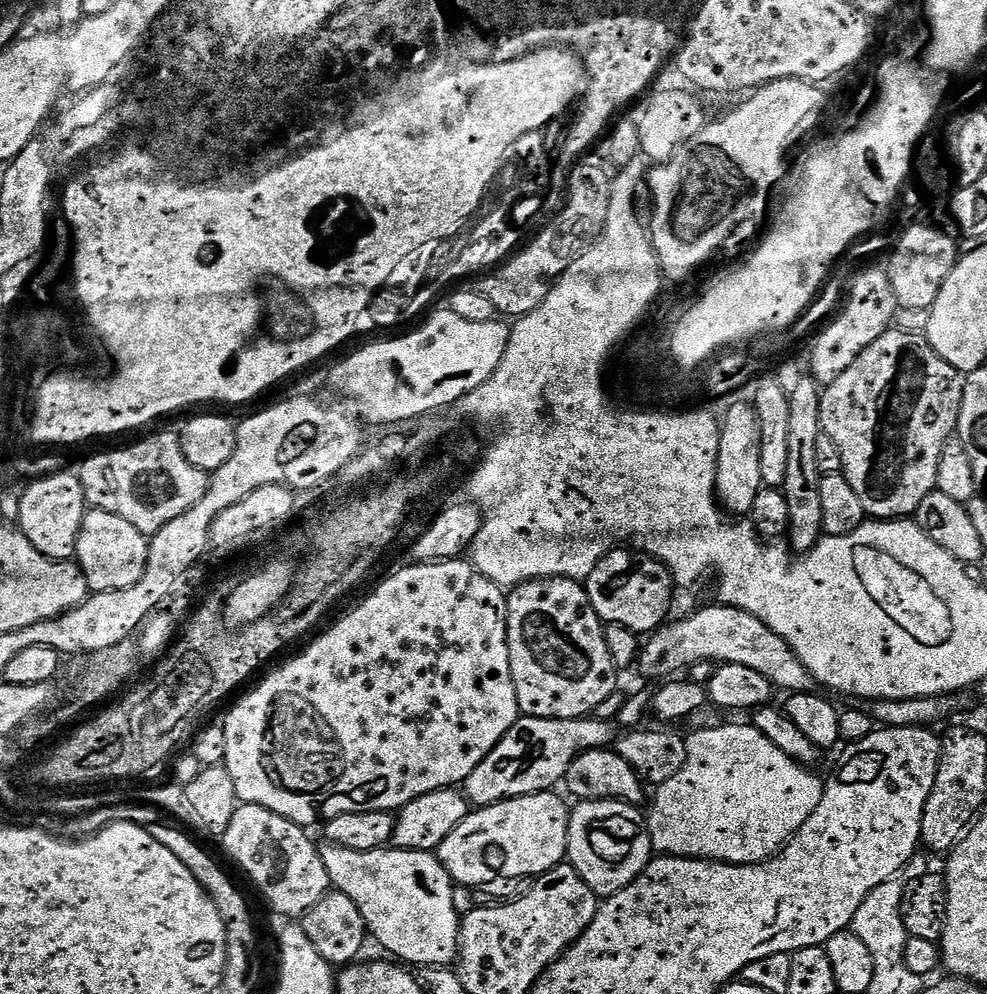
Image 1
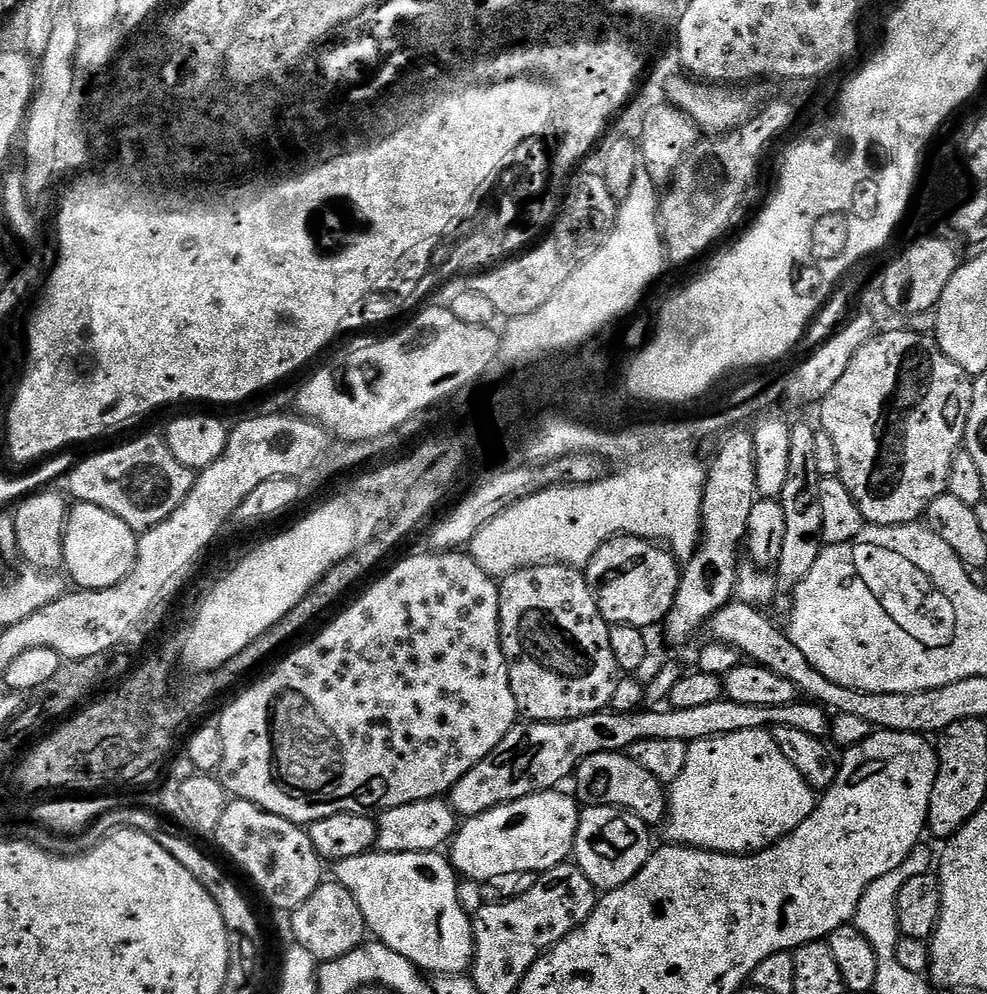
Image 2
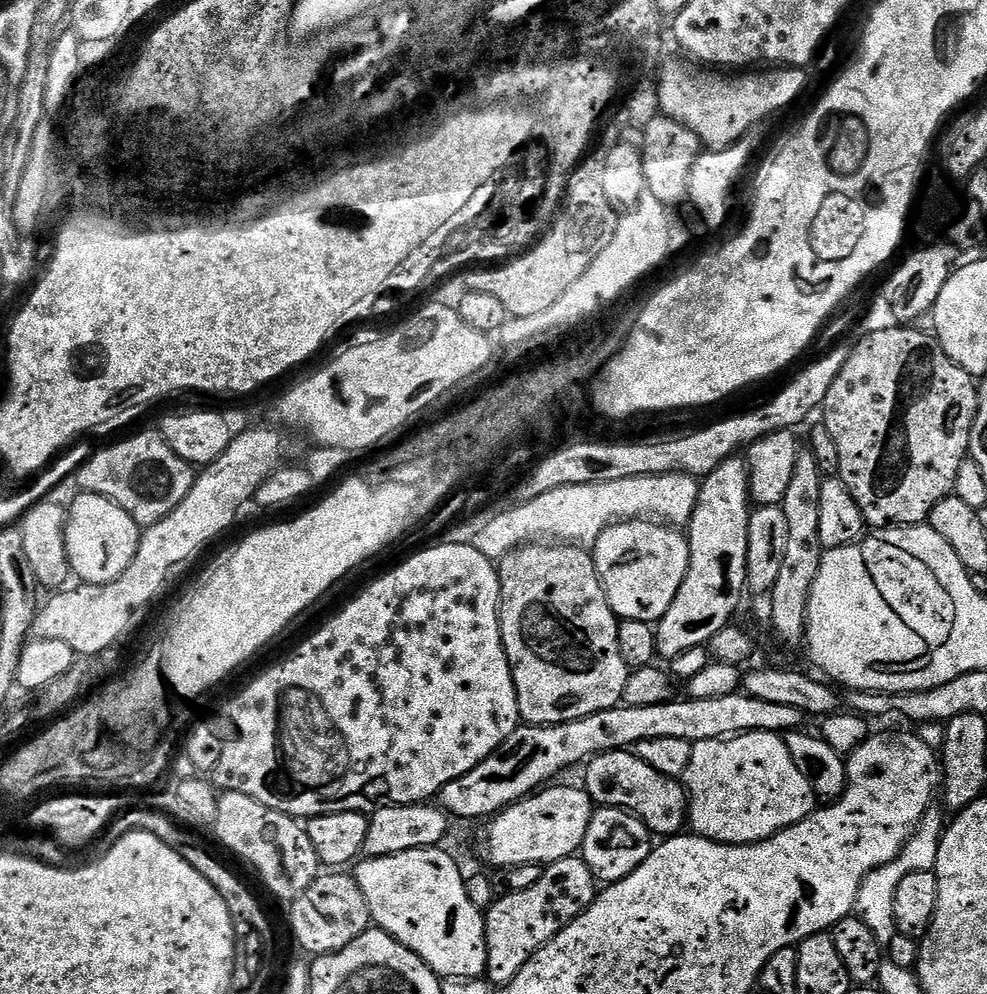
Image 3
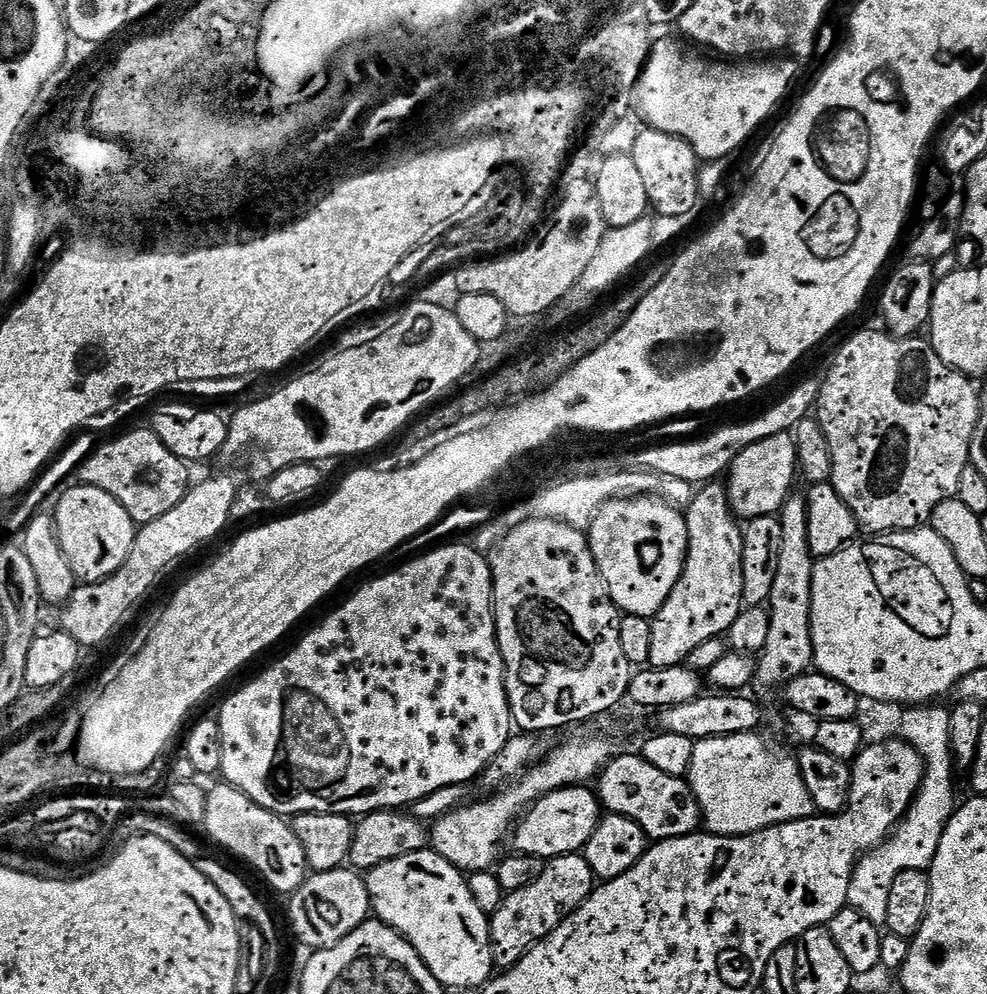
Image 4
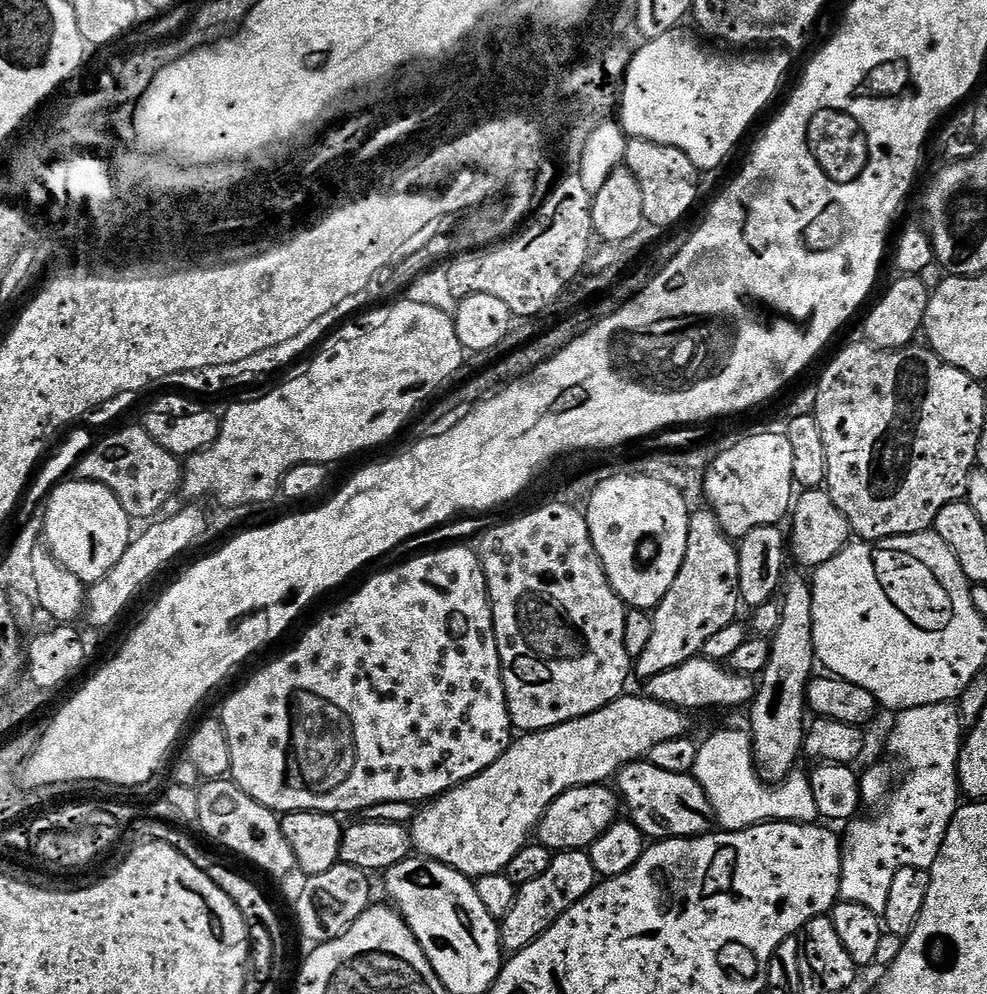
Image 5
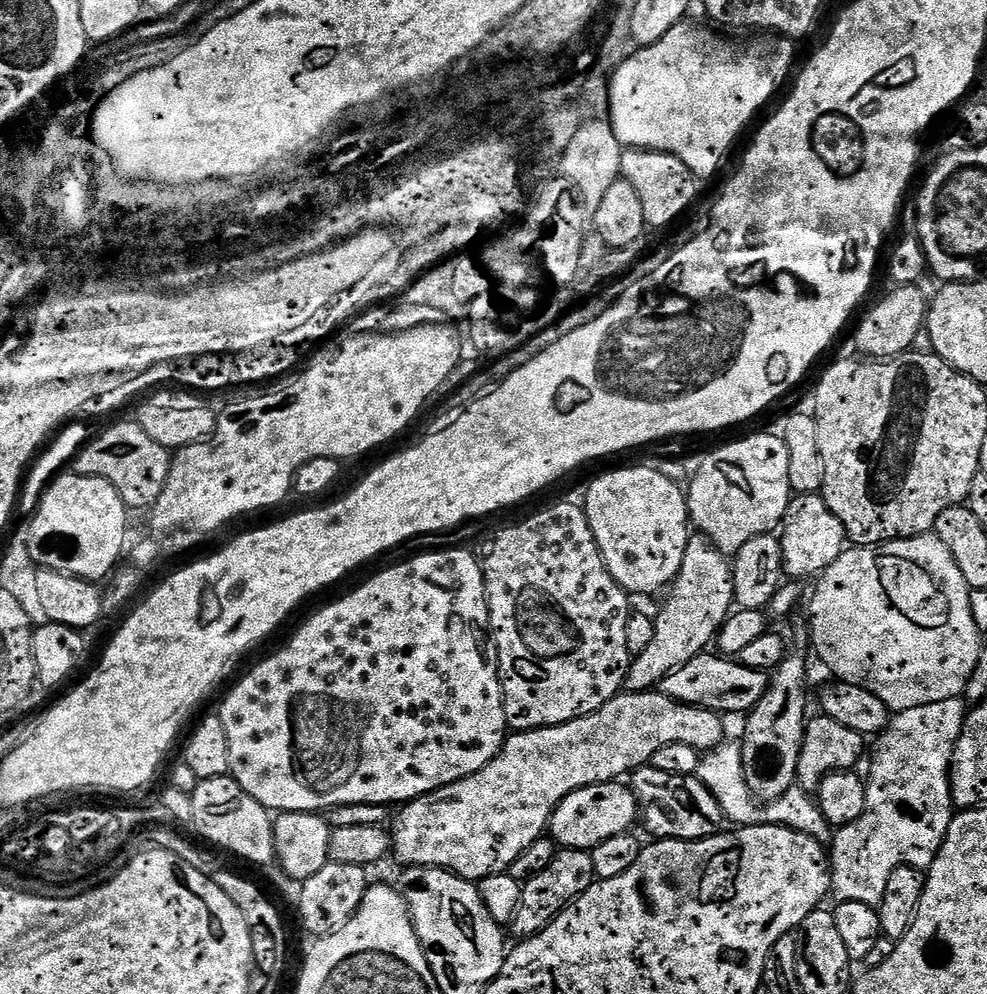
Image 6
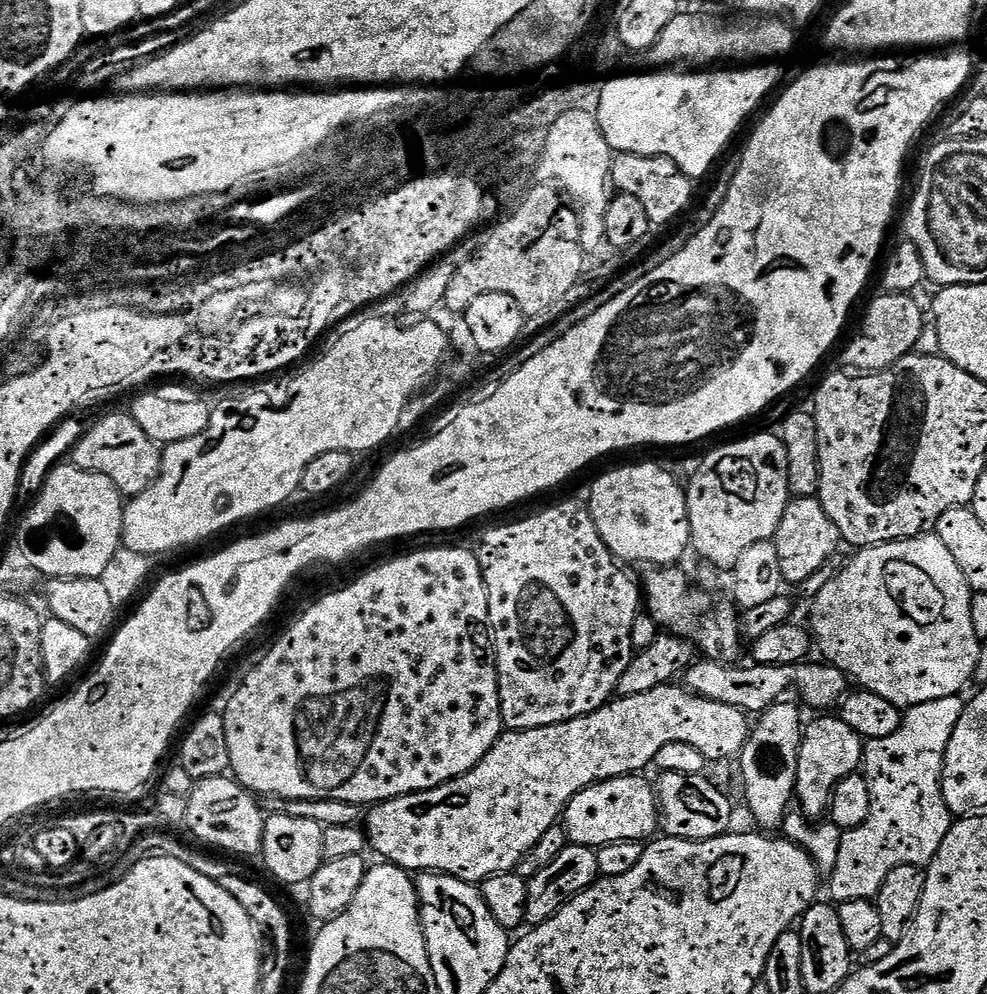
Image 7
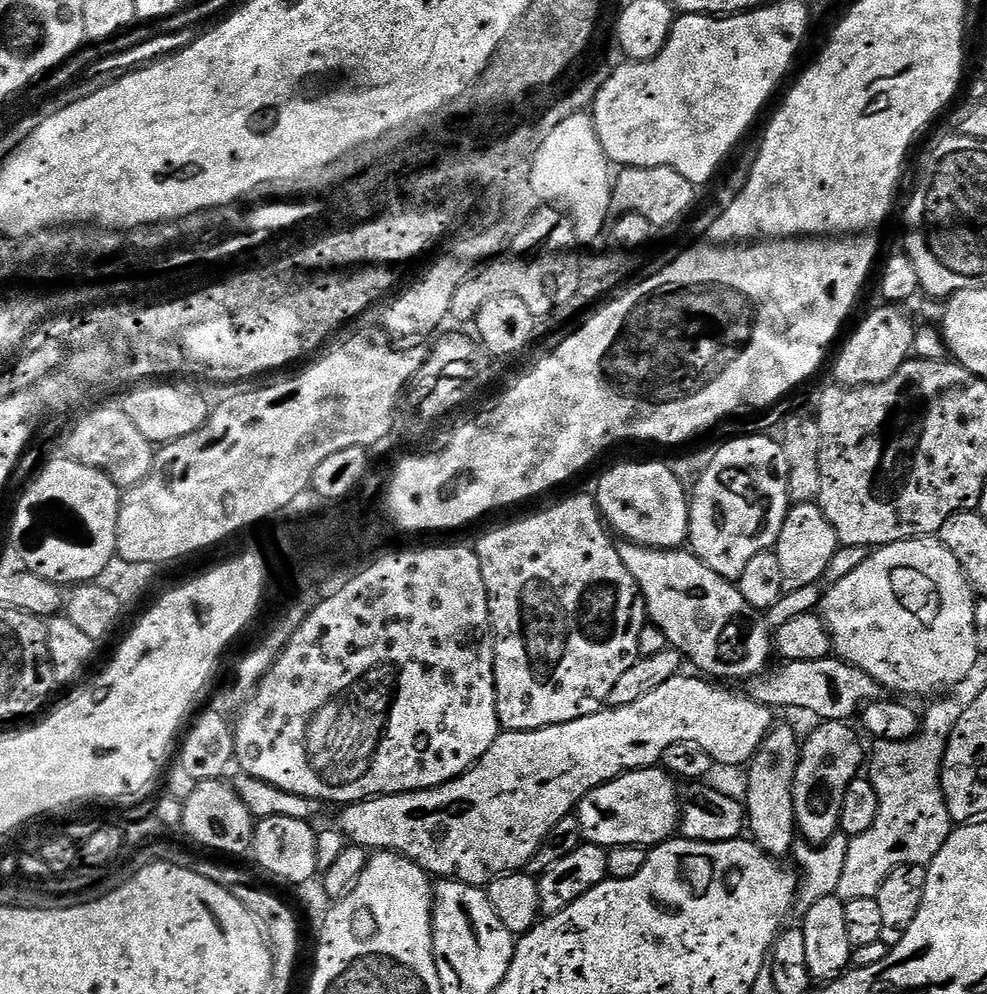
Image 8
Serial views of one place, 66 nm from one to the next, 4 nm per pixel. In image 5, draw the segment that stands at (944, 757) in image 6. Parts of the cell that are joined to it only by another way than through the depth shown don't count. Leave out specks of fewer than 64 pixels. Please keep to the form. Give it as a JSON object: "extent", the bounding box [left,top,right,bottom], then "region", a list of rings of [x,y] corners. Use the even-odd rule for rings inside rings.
{"extent":[840,702,966,914],"region":[[[952,702],[914,706],[905,712],[896,713],[887,751],[904,759],[904,781],[895,785],[894,791],[883,801],[879,809],[881,812],[873,820],[857,818],[847,825],[848,833],[843,833],[842,836],[840,900],[858,902],[858,906],[867,906],[868,909],[883,914],[886,910],[886,898],[890,894],[890,882],[894,882],[894,874],[898,874],[898,870],[906,866],[931,869],[942,850],[942,842],[950,830],[950,822],[962,804],[958,762],[960,745],[965,735],[966,728],[960,722],[959,707]]]}

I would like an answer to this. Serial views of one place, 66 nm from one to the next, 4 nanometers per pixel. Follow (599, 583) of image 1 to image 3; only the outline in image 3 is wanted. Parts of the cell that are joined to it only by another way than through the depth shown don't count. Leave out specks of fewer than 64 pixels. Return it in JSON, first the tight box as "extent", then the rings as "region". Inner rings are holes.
{"extent":[590,520,688,625],"region":[[[625,520],[612,524],[591,545],[590,555],[600,584],[604,587],[604,597],[612,613],[621,621],[637,620],[649,625],[659,622],[666,610],[670,610],[670,602],[674,602],[674,594],[678,594],[678,586],[682,586],[688,569],[688,541],[685,533],[651,520]]]}

